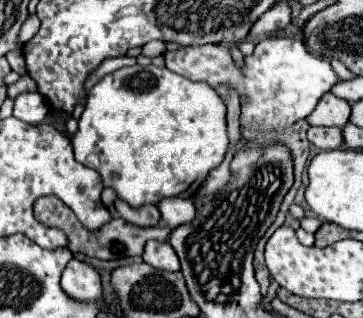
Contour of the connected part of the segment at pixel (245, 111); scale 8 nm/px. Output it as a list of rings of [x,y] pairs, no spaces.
[[[267,38],[267,40],[261,40],[255,46],[253,54],[243,58],[243,68],[239,68],[235,64],[235,60],[229,54],[229,48],[227,46],[221,46],[221,44],[185,46],[185,48],[179,48],[175,52],[165,52],[165,66],[169,70],[173,70],[175,74],[187,76],[189,80],[207,82],[211,88],[217,88],[217,86],[225,84],[225,86],[237,90],[239,92],[239,98],[241,98],[241,116],[239,116],[241,136],[247,142],[255,142],[259,138],[259,134],[263,134],[267,130],[271,130],[271,132],[283,132],[285,128],[293,126],[297,120],[307,118],[313,112],[313,108],[319,102],[319,98],[325,92],[329,92],[333,84],[339,82],[339,78],[333,72],[331,64],[327,60],[323,60],[323,58],[313,56],[305,48],[305,44],[301,40],[295,40],[295,38]]]

